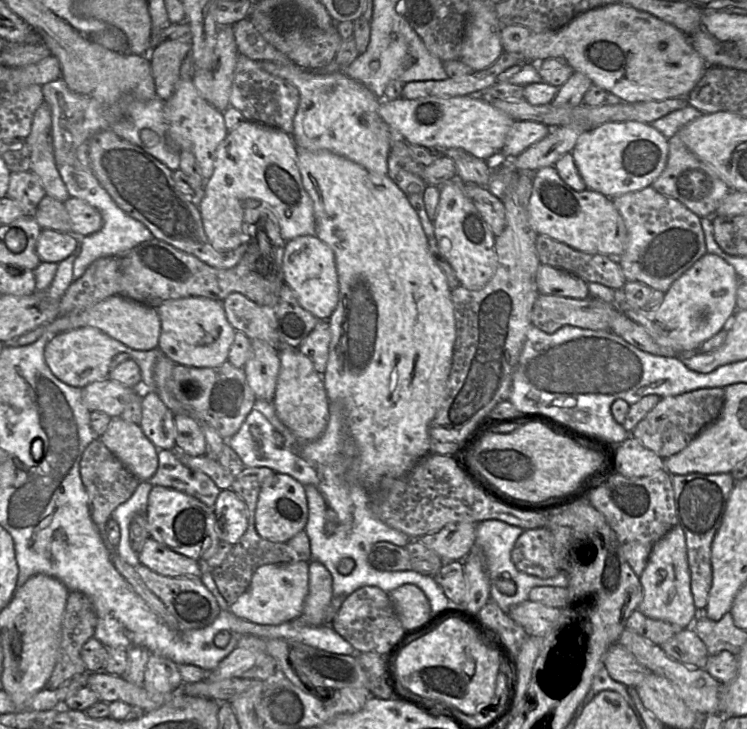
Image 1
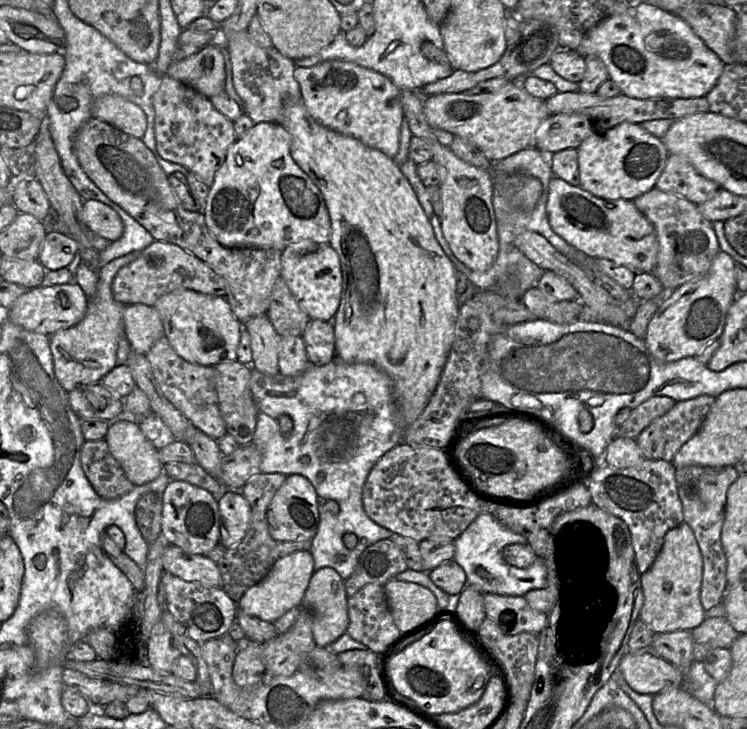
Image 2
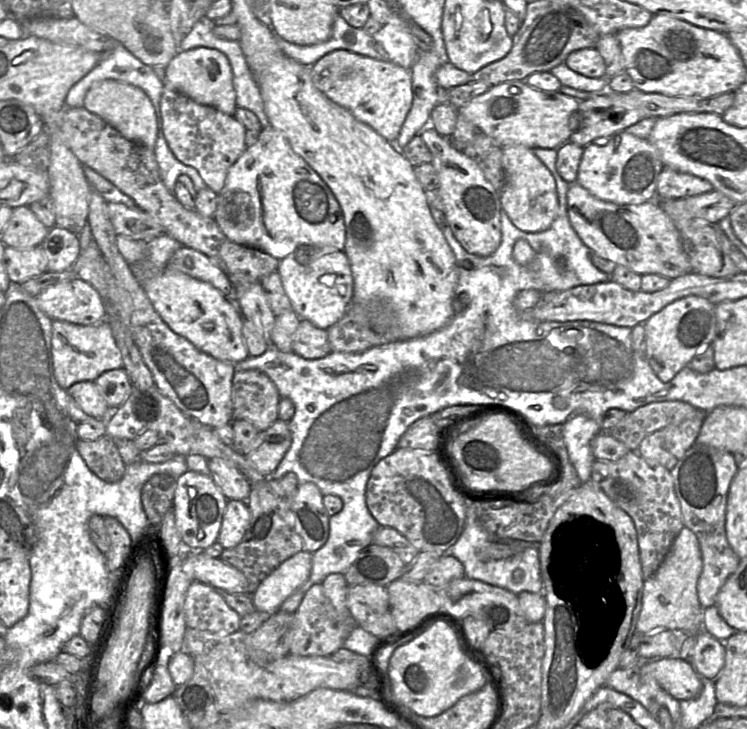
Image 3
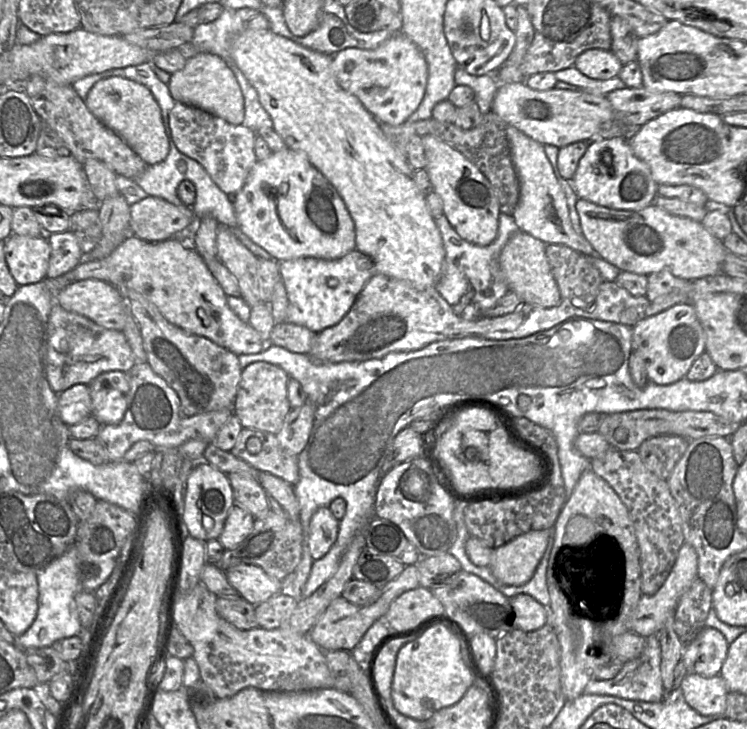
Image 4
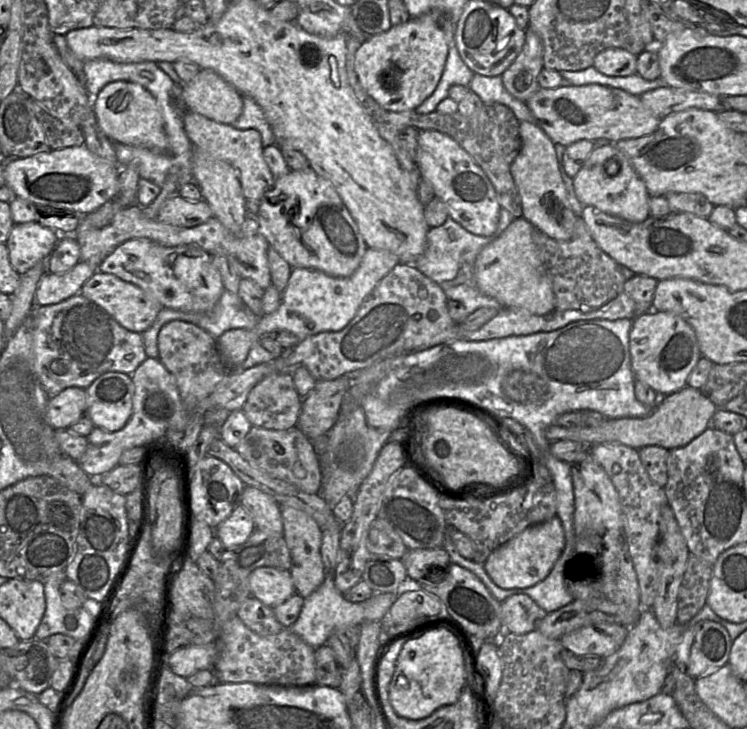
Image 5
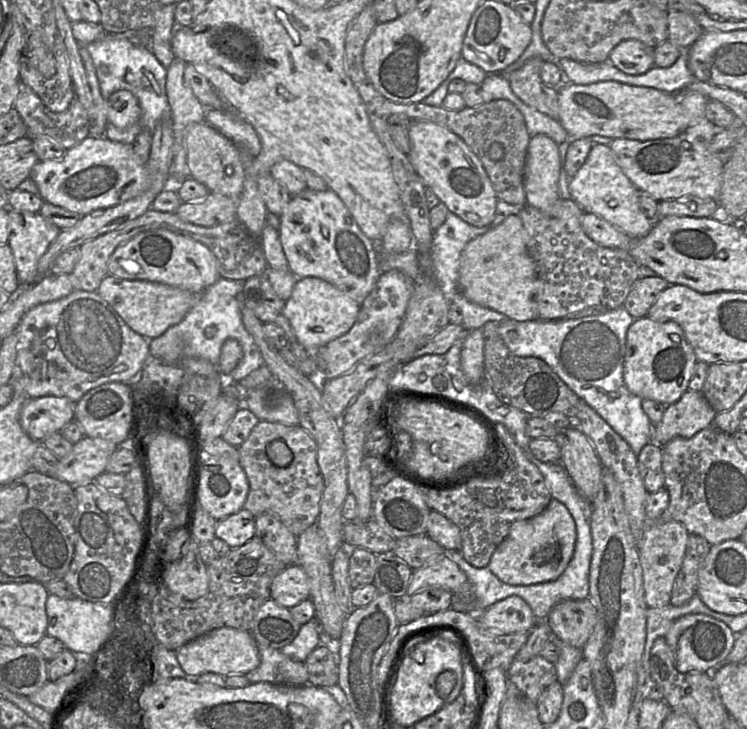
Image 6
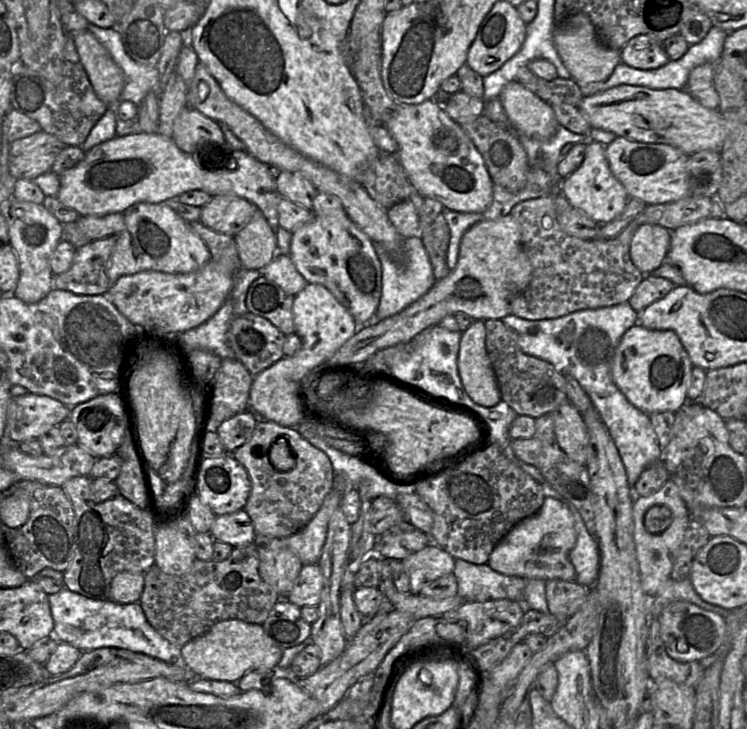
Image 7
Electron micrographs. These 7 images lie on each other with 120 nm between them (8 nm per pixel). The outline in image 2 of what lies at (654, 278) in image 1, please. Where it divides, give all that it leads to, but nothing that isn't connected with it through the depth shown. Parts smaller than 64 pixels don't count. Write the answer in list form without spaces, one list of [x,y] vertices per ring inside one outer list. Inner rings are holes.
[[[656,187],[635,198],[633,203],[655,229],[659,252],[653,275],[662,283],[664,290],[675,290],[709,272],[720,246],[712,222],[702,215],[696,204]]]

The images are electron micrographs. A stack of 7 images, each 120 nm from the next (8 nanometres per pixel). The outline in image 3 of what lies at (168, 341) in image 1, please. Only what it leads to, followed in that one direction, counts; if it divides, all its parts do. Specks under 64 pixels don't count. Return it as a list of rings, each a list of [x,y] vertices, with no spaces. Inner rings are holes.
[[[165,268],[159,274],[145,279],[142,283],[142,287],[154,309],[170,329],[189,340],[200,351],[218,360],[228,361],[234,364],[245,360],[249,356],[242,334],[242,315],[229,299],[210,283],[195,279],[178,270]]]

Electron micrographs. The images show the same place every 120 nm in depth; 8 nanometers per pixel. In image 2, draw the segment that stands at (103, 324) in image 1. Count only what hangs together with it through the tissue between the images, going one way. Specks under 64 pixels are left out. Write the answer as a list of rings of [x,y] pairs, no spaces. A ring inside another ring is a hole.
[[[146,304],[124,305],[123,324],[132,351],[143,355],[164,336],[162,319],[154,306]]]

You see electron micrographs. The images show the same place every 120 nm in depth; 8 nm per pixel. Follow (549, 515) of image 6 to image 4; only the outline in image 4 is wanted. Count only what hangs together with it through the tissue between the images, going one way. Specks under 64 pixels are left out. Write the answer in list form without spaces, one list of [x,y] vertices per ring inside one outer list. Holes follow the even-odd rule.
[[[550,528],[532,530],[494,548],[489,564],[494,577],[505,585],[527,583],[548,547],[550,536]]]

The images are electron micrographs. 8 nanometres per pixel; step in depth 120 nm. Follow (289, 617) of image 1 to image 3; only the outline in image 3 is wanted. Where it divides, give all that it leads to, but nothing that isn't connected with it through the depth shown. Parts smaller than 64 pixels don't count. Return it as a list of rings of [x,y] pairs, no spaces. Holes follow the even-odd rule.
[[[302,550],[273,570],[251,594],[257,611],[274,614],[282,603],[303,587],[311,573],[312,553]]]

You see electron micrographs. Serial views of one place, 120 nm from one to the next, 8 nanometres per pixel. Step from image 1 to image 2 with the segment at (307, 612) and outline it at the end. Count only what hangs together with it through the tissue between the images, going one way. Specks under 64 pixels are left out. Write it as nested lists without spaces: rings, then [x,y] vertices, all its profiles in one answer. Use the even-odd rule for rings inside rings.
[[[323,567],[313,572],[303,595],[301,608],[307,609],[313,616],[313,638],[317,646],[328,647],[346,632],[349,624],[348,596],[345,581],[331,567]]]

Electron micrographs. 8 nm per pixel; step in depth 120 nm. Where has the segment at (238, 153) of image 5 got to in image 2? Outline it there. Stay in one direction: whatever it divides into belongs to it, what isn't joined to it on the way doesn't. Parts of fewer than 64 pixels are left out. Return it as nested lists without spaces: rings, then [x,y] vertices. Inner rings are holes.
[[[165,74],[161,75],[153,105],[156,148],[160,156],[183,165],[210,187],[216,171],[225,161],[229,147],[236,140],[233,121],[216,110],[206,96]]]

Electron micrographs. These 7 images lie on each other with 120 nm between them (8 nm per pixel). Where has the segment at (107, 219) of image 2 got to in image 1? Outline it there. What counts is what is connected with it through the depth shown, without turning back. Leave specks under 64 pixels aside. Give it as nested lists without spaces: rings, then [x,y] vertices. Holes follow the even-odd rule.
[[[69,197],[64,203],[71,221],[71,232],[84,237],[99,231],[103,220],[100,212],[85,201]]]

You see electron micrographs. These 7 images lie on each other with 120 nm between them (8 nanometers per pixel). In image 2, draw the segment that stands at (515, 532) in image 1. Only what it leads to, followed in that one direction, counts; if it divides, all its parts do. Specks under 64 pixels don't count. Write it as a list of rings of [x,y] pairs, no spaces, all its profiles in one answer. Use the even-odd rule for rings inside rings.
[[[485,510],[454,540],[453,559],[464,569],[468,584],[482,593],[524,596],[530,590],[547,588],[547,568],[540,558],[527,568],[512,566],[503,558],[505,546],[525,543],[528,543],[526,537],[512,532],[490,510]]]

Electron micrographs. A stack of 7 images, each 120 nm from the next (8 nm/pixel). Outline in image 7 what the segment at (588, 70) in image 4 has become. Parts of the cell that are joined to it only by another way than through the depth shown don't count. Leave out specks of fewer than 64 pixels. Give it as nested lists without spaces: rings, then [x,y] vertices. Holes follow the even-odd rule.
[[[649,35],[631,38],[621,49],[621,63],[640,70],[652,70],[667,64],[670,59],[658,42]]]

